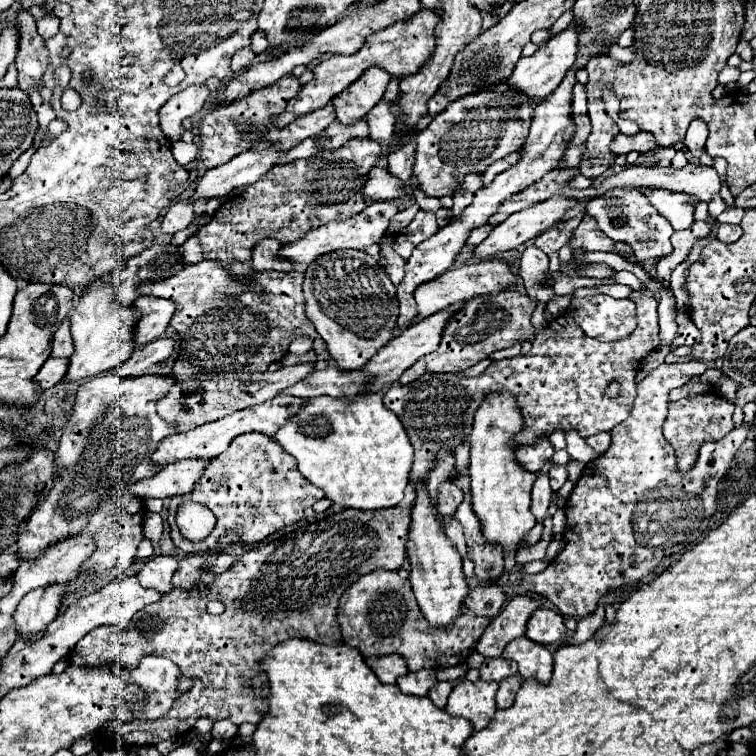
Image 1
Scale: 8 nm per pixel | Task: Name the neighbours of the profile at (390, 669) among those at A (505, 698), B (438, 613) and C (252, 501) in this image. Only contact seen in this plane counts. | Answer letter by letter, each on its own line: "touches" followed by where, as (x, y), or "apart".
A: apart
B: apart
C: apart

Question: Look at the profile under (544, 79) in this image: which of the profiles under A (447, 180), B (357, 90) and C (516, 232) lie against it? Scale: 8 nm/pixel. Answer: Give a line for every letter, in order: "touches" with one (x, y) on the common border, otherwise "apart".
A: touches (523, 91)
B: apart
C: apart

